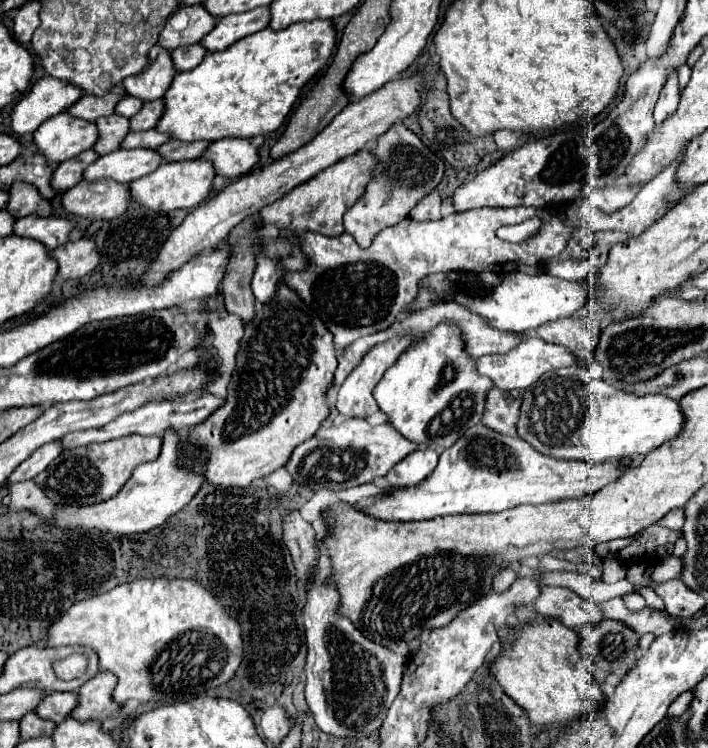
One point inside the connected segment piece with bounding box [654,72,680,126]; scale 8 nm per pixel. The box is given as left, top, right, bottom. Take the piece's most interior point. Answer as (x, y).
(666, 106)

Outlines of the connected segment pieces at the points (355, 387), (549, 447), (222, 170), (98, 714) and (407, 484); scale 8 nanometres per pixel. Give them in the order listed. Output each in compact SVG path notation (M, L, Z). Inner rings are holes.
M392 338L392 340L380 342L380 346L374 346L372 350L368 350L368 354L364 354L364 358L360 360L360 366L356 366L356 368L352 370L352 374L344 380L344 384L338 388L338 400L336 400L338 412L344 414L344 416L360 416L360 418L364 418L364 416L376 412L378 406L376 406L374 396L372 396L372 390L374 390L374 386L380 382L380 378L384 376L386 368L390 368L390 366L396 362L396 358L398 358L410 344L414 344L412 338Z
M584 366L560 368L554 372L546 372L536 384L524 390L518 434L528 444L532 444L540 454L562 460L594 460L594 462L624 456L646 456L648 452L660 448L664 442L676 438L684 430L686 418L676 400L662 394L646 394L646 396L626 394L624 390L604 380L584 382L584 374L586 374Z
M222 138L204 150L202 160L212 162L218 176L240 178L258 162L258 150L244 138Z
M98 672L86 684L78 688L78 706L70 718L80 722L100 720L104 730L118 728L126 716L120 714L120 706L112 702L112 690L116 686L116 676L110 672Z
M420 448L414 454L408 454L402 462L398 462L388 474L388 482L394 488L412 488L424 482L438 464L440 454L432 448Z

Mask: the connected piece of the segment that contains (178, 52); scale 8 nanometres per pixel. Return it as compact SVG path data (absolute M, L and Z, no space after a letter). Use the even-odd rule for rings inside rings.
M192 44L192 46L182 46L170 52L172 62L176 72L184 72L184 70L192 70L194 66L198 66L204 58L206 50L200 44Z

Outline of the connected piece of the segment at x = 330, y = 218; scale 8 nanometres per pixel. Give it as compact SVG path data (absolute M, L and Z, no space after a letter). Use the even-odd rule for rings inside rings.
M360 150L354 156L344 158L342 162L336 162L334 166L322 170L316 178L304 182L302 186L296 186L296 190L288 192L274 204L260 210L260 224L276 224L280 230L290 232L304 232L312 230L324 236L338 236L344 232L342 216L344 212L364 194L364 188L370 180L372 166L376 164L374 156L368 150Z

